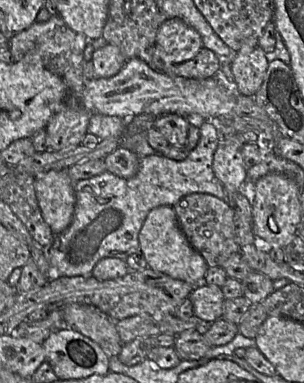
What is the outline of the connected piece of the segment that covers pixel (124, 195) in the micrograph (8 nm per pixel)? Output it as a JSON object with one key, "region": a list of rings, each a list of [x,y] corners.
{"region":[[[205,120],[199,125],[200,139],[186,159],[175,161],[161,154],[153,154],[140,159],[136,175],[129,179],[120,178],[108,171],[74,184],[75,209],[71,224],[62,233],[54,235],[49,245],[43,246],[43,255],[49,263],[48,280],[59,277],[89,276],[97,262],[106,257],[126,260],[139,249],[139,232],[148,213],[160,206],[173,207],[189,194],[206,193],[222,199],[228,204],[225,187],[213,171],[214,153],[222,142],[221,126],[216,121]]]}

